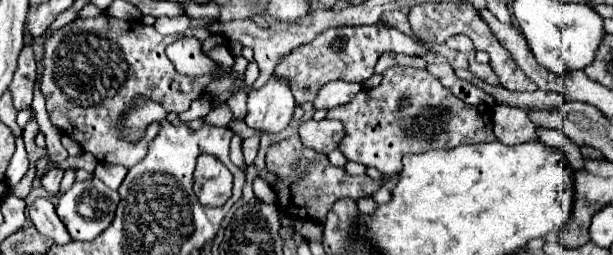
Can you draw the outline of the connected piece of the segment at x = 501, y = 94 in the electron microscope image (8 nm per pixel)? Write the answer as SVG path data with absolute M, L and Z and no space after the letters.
M456 70L458 78L470 80L472 84L476 84L478 88L482 88L484 92L488 92L490 96L496 98L496 102L500 104L508 104L508 106L520 106L520 108L556 108L564 102L564 98L556 92L544 92L544 90L536 90L536 92L510 92L502 86L490 86L482 80L478 80L476 76L472 76L472 72L468 70Z

